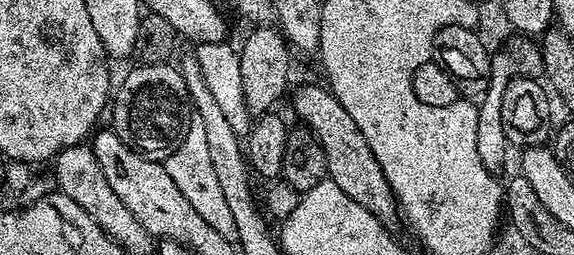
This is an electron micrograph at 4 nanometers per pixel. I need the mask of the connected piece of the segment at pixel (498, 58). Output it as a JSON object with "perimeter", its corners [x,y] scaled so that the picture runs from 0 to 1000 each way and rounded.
{"perimeter":[[[895,145],[889,169],[882,173],[878,192],[857,216],[855,302],[850,318],[850,341],[838,376],[833,435],[833,510],[828,541],[828,565],[833,580],[829,612],[840,627],[840,647],[847,651],[850,675],[868,686],[878,655],[889,565],[875,494],[875,369],[882,357],[882,333],[899,306],[939,310],[948,294],[948,243],[944,239],[943,200],[936,173],[913,145]]]}

